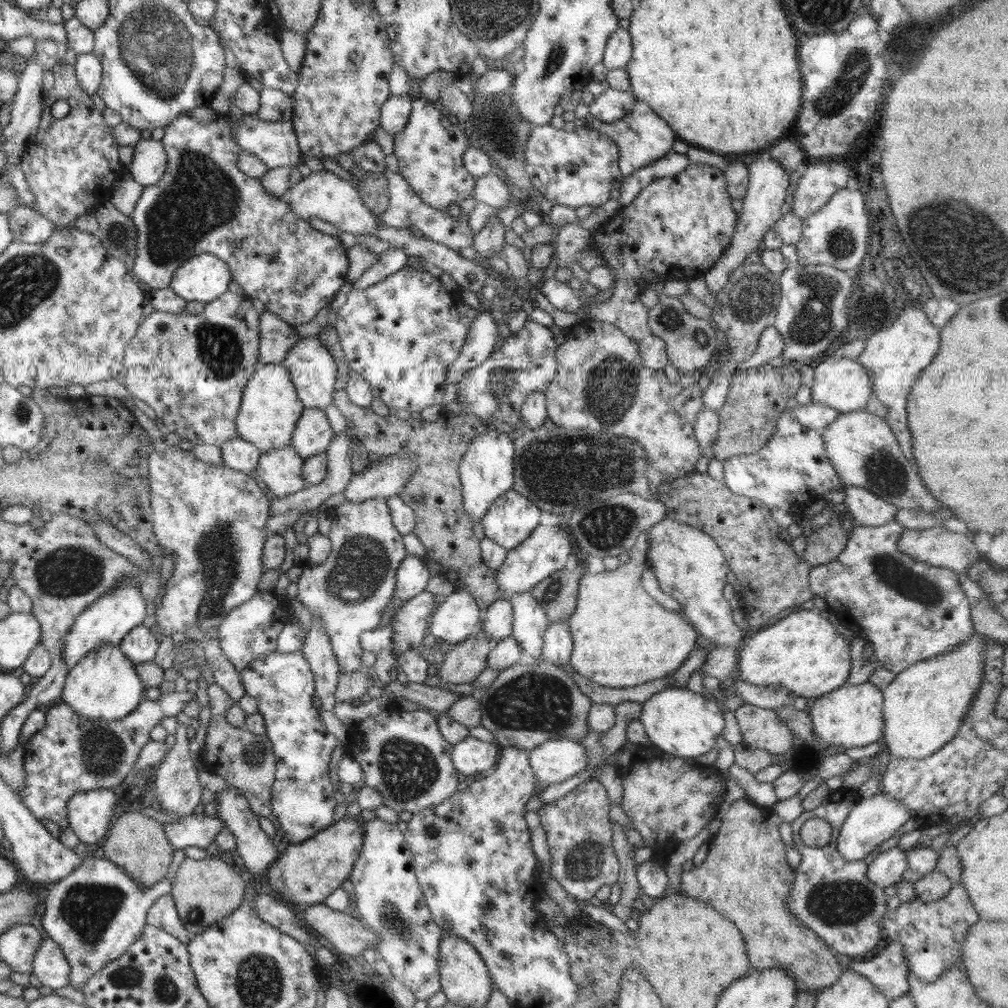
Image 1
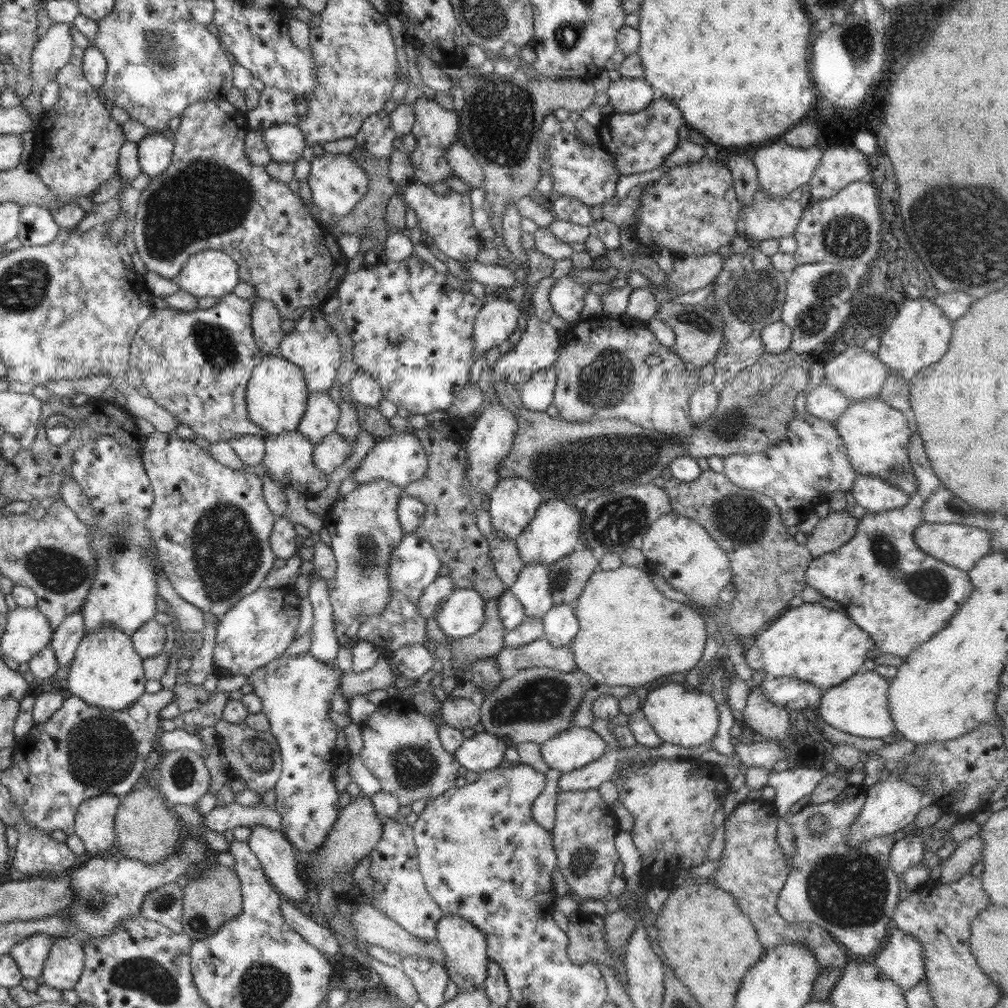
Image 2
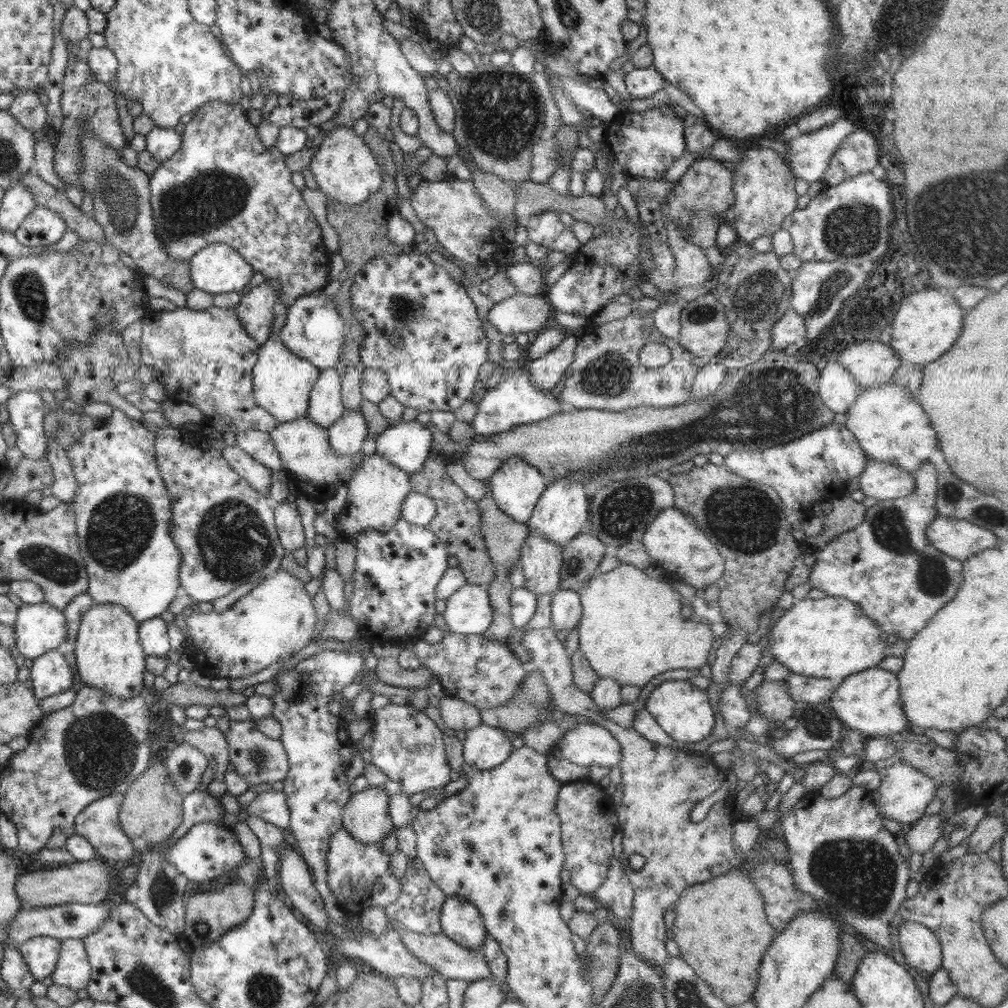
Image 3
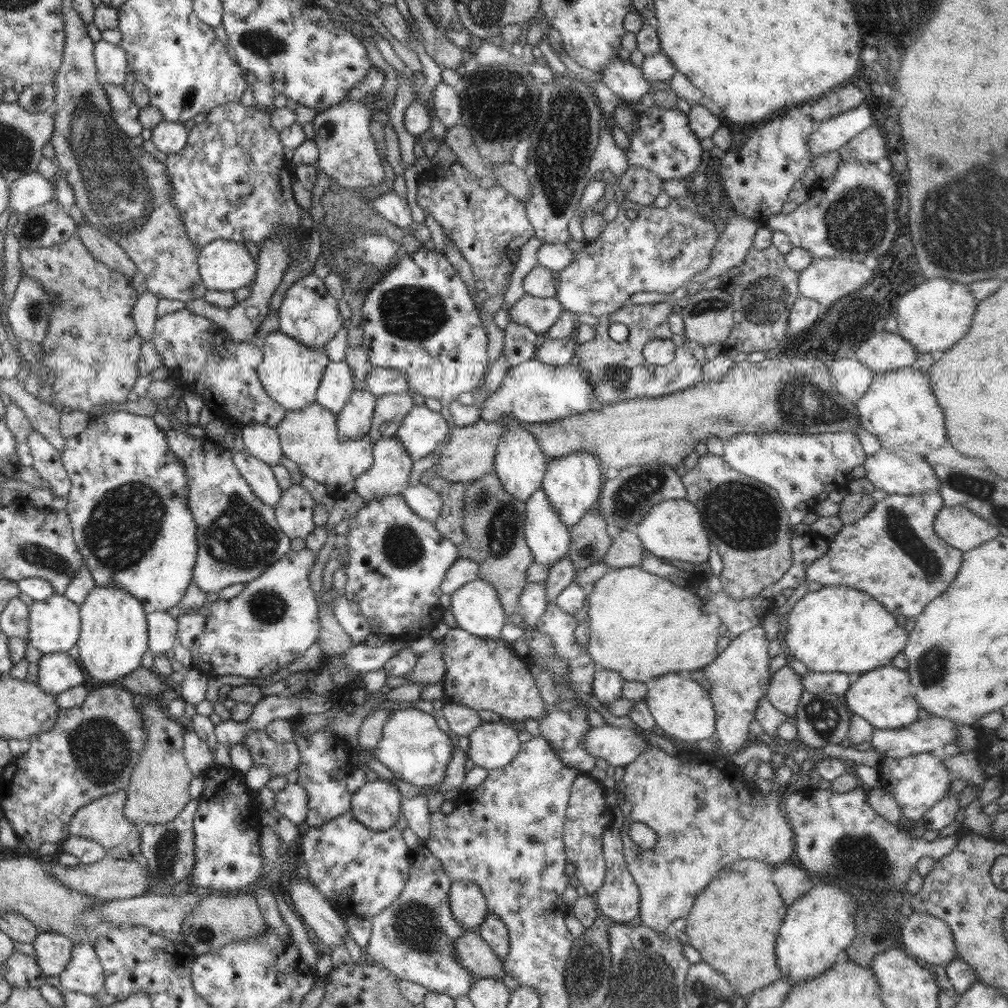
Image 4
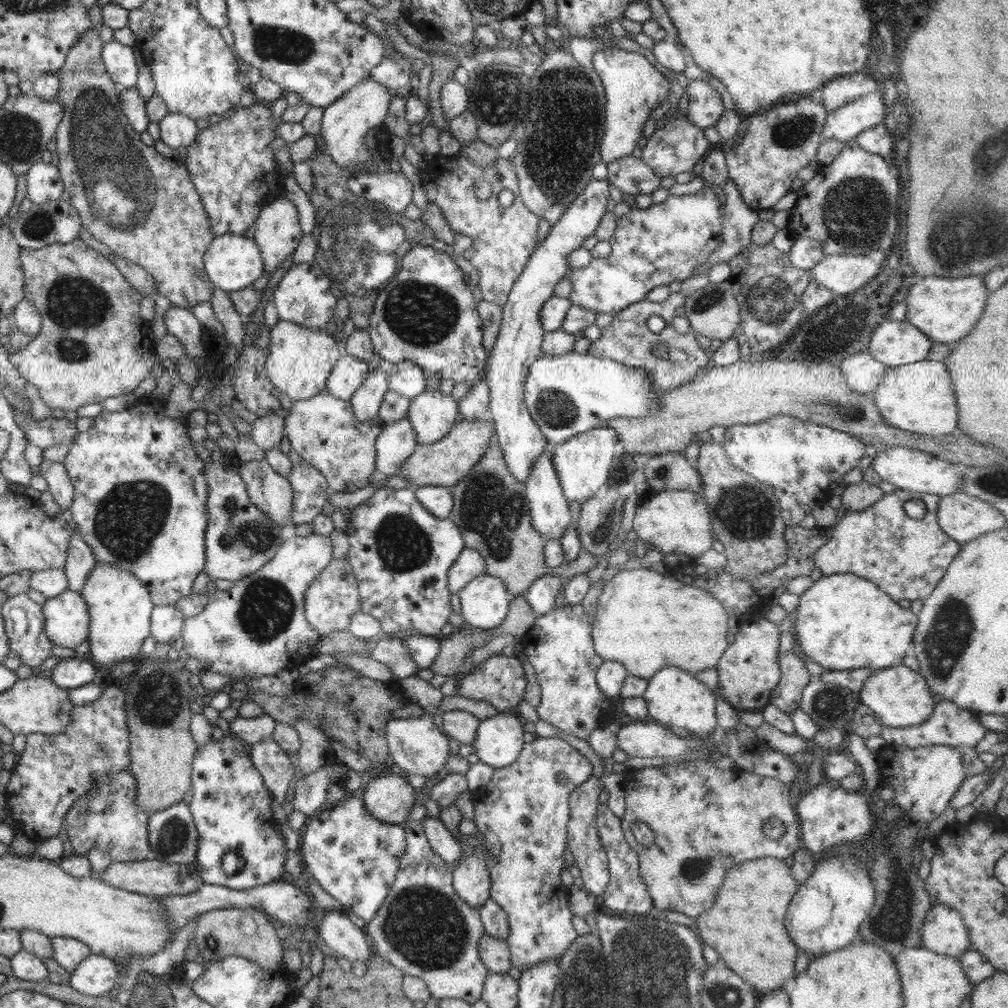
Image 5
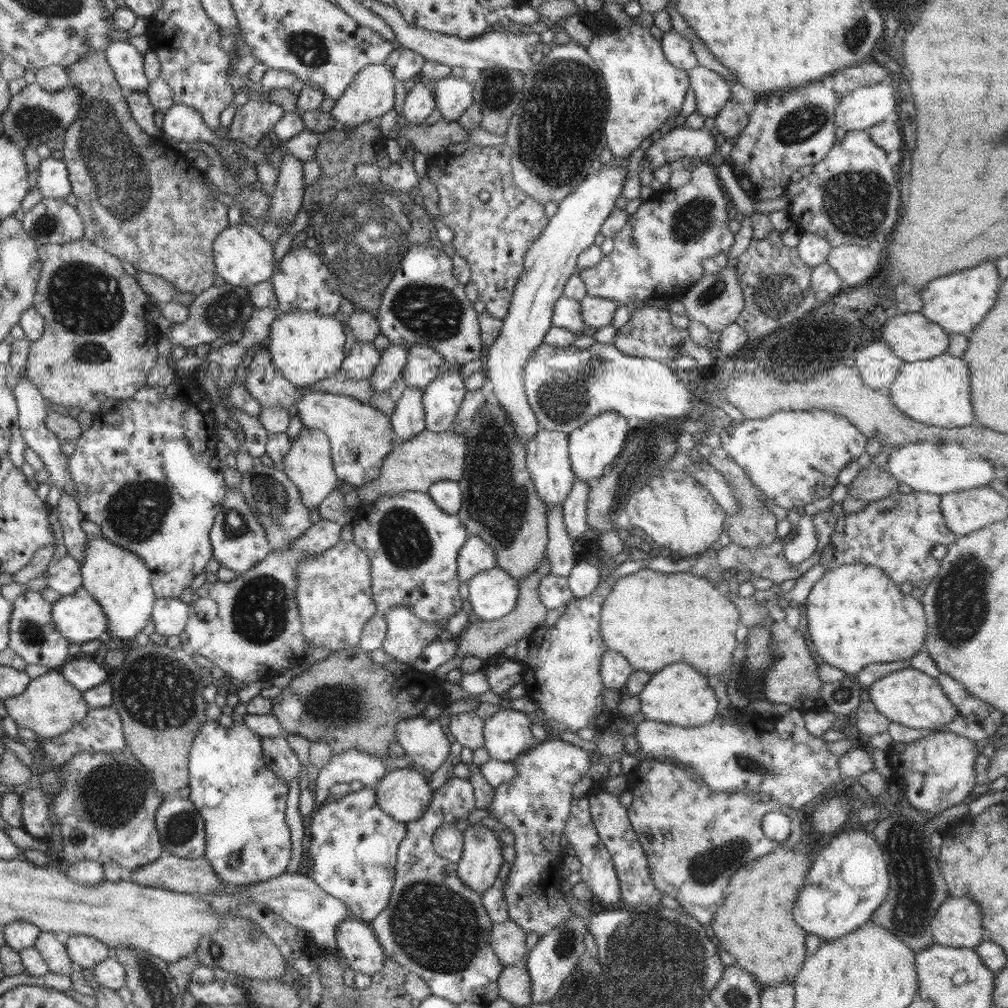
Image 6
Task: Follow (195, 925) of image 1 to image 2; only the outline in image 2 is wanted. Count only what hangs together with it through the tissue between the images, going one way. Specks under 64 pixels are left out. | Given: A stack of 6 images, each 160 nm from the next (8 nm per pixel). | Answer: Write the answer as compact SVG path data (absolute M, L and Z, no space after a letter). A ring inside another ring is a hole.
M212 865L206 872L200 872L183 889L183 934L193 942L214 936L227 920L242 914L242 890L237 873L224 865Z

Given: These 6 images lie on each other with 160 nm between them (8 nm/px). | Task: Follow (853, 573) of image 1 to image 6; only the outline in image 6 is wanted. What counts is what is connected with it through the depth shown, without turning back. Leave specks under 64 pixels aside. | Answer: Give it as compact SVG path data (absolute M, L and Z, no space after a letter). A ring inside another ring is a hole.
M896 490L886 498L871 501L859 512L848 513L838 518L830 542L834 548L835 562L838 565L863 562L870 566L877 566L892 579L894 584L911 582L913 587L925 589L933 581L940 568L940 561L930 553L932 548L937 544L948 546L957 539L957 536L946 527L940 501L941 495L918 491L904 494Z

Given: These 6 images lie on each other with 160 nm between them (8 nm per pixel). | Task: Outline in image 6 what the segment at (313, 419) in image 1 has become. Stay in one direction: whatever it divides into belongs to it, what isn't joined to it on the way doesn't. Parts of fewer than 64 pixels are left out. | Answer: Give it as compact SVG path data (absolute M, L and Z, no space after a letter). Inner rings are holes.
M358 340L345 356L340 369L352 380L362 381L371 376L380 359L380 352L374 347L373 342Z

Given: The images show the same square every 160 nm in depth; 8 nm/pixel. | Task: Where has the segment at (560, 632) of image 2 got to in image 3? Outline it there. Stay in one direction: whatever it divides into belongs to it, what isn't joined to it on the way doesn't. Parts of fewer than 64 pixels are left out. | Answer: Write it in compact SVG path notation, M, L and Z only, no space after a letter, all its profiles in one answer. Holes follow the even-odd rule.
M559 588L551 600L551 628L571 630L579 625L582 616L580 591Z

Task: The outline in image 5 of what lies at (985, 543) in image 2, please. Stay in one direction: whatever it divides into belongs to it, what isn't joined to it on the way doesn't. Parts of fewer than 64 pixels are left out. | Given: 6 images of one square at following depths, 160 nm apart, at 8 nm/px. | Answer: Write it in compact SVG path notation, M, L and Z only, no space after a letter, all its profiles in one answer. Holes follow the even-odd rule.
M961 490L941 497L937 516L940 529L961 546L1006 524L997 508Z

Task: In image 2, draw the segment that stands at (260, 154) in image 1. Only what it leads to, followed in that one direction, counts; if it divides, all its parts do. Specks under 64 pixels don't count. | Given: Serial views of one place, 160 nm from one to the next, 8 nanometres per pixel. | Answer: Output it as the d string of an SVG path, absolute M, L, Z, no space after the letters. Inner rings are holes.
M293 124L267 128L263 130L263 139L274 162L295 163L307 145L302 131Z

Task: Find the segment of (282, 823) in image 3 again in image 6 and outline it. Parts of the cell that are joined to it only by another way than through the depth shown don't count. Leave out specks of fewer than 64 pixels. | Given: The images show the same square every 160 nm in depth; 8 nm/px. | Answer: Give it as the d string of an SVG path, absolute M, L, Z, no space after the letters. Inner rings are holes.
M356 749L334 753L330 762L320 769L314 780L313 795L316 806L319 807L331 798L328 790L334 784L358 780L364 786L377 785L383 776L394 770L392 767L386 769L384 760L386 757L374 756Z

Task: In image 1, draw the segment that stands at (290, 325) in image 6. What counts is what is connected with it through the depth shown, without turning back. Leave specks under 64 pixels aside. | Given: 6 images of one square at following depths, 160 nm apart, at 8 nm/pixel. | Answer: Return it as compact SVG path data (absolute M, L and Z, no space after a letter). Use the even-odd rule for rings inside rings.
M259 364L252 379L246 384L241 406L236 418L238 437L254 445L260 453L284 449L290 445L296 424L304 411L302 401L298 399L290 373L282 364Z

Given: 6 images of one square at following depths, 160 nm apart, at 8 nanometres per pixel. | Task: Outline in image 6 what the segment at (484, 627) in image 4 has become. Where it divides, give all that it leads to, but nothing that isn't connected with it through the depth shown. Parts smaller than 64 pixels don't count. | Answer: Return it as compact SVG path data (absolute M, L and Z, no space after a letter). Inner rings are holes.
M494 567L479 572L467 581L473 619L496 620L514 610L518 600L519 581L505 570Z

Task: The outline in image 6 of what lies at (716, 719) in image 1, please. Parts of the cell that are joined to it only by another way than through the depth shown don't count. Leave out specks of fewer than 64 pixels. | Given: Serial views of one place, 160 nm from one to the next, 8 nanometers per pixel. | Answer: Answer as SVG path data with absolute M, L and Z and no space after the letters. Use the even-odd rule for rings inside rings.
M673 663L652 674L650 680L639 694L641 710L645 718L664 724L694 727L710 724L717 718L718 701L707 676L698 673L694 667L685 663Z

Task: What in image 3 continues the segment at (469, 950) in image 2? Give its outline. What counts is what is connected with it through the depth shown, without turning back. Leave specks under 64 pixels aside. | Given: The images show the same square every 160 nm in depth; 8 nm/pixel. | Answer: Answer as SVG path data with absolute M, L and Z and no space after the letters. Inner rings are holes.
M448 897L442 914L442 934L470 950L481 949L486 939L486 928L480 911L466 897Z

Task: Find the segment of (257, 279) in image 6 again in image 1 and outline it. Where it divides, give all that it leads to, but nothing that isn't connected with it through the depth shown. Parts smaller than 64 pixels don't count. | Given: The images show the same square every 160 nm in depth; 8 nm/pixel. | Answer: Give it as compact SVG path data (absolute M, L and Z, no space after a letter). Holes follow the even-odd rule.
M191 256L173 274L169 287L184 300L209 303L228 291L231 272L217 256Z

